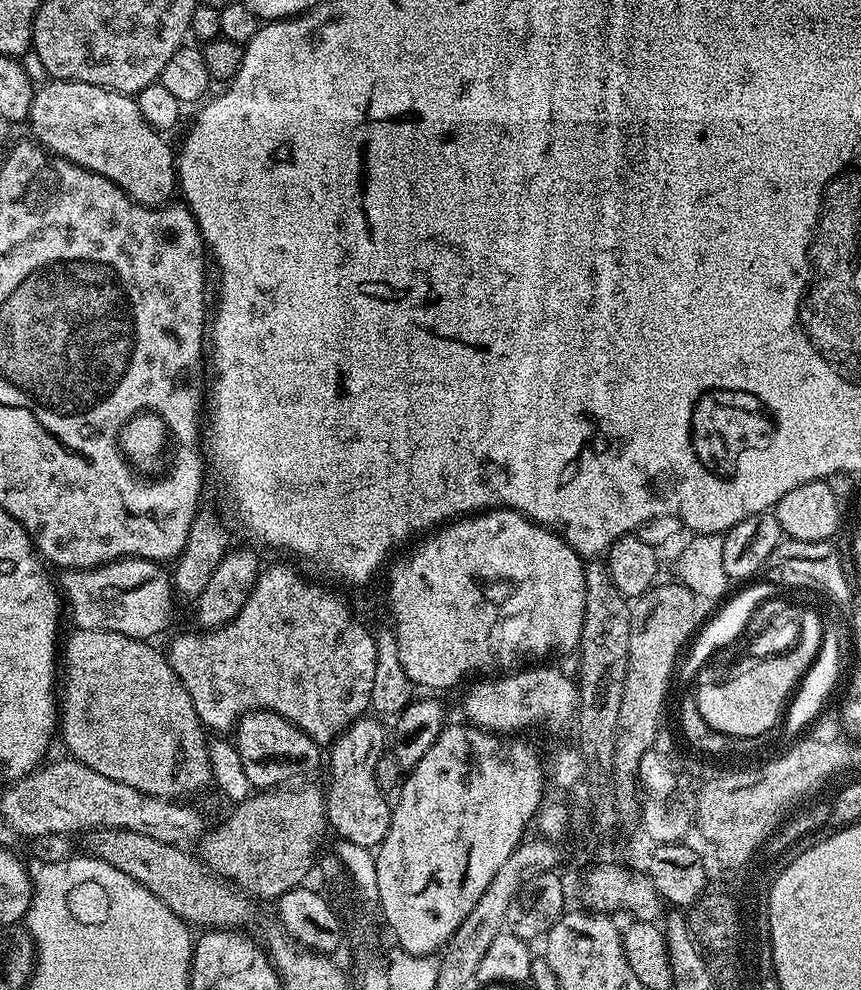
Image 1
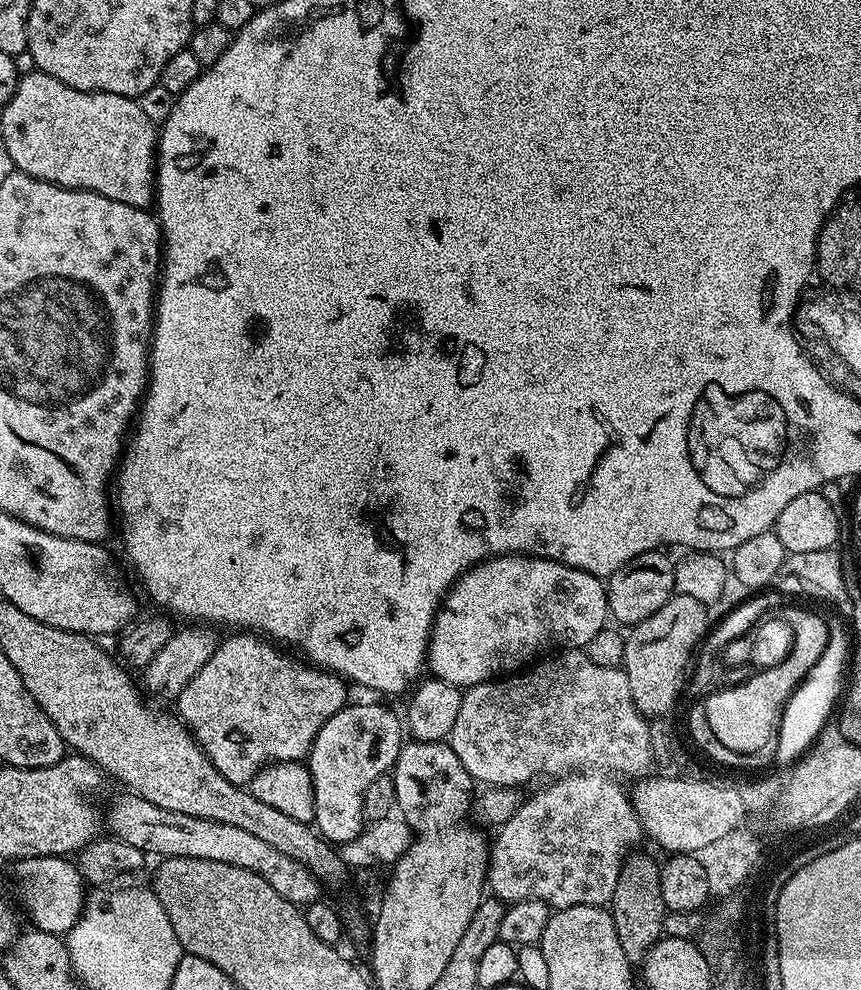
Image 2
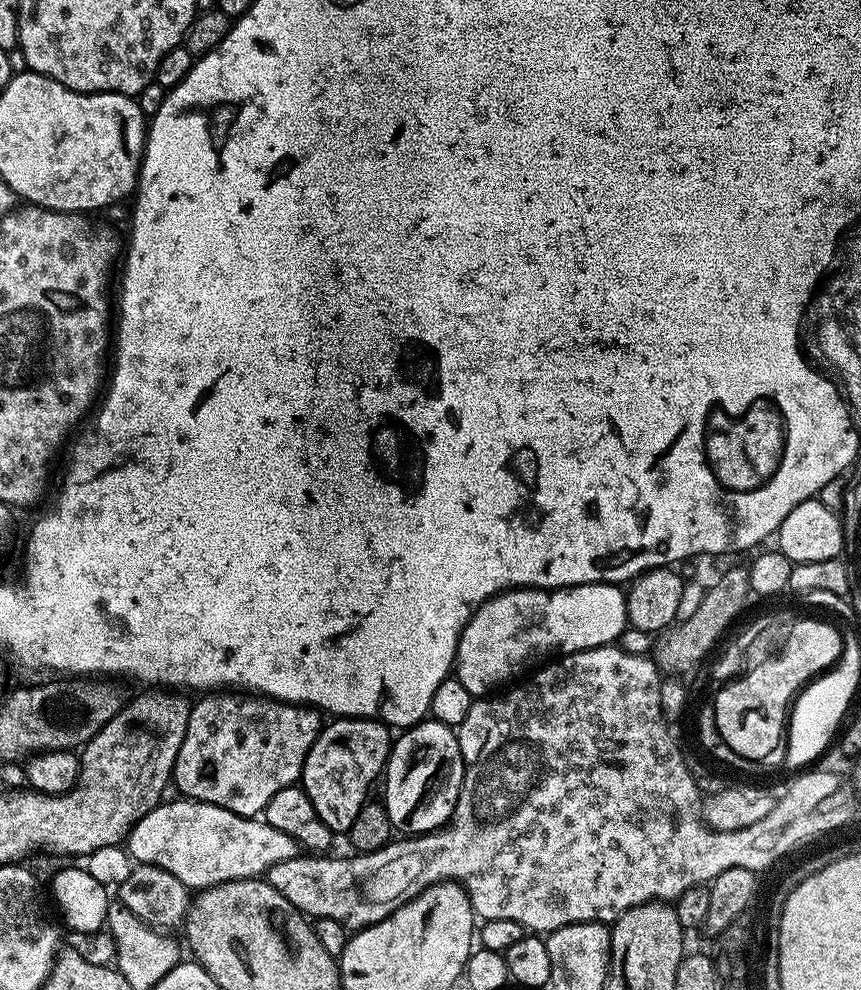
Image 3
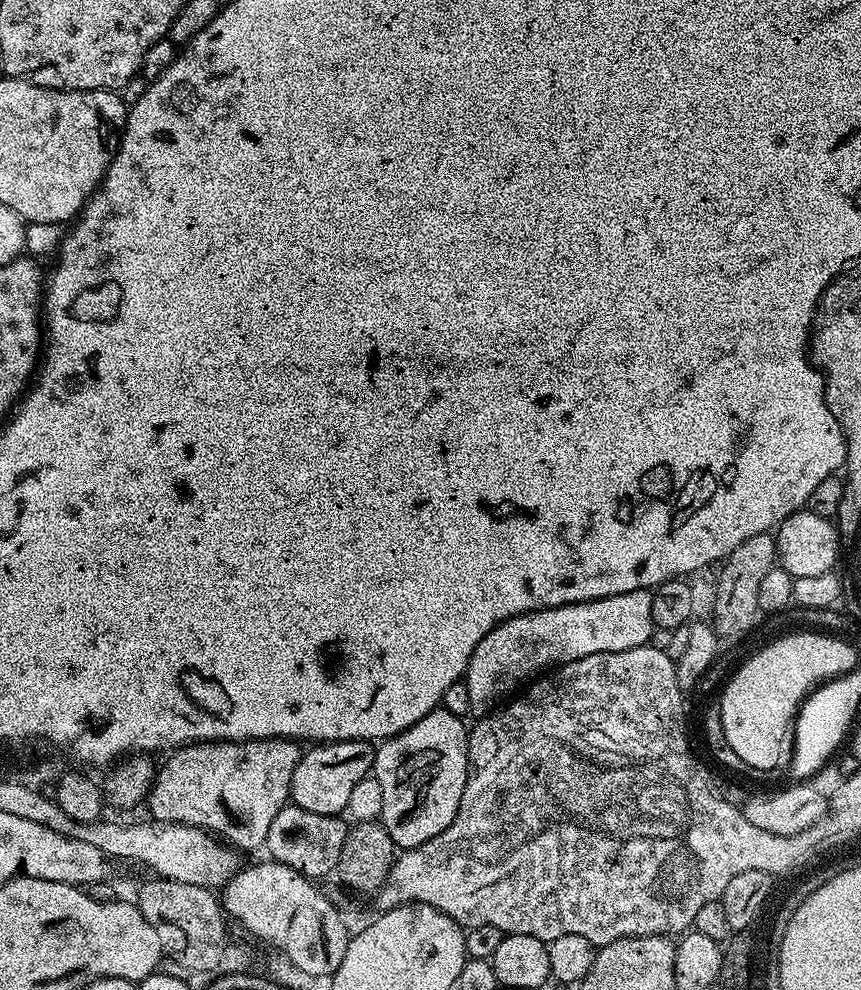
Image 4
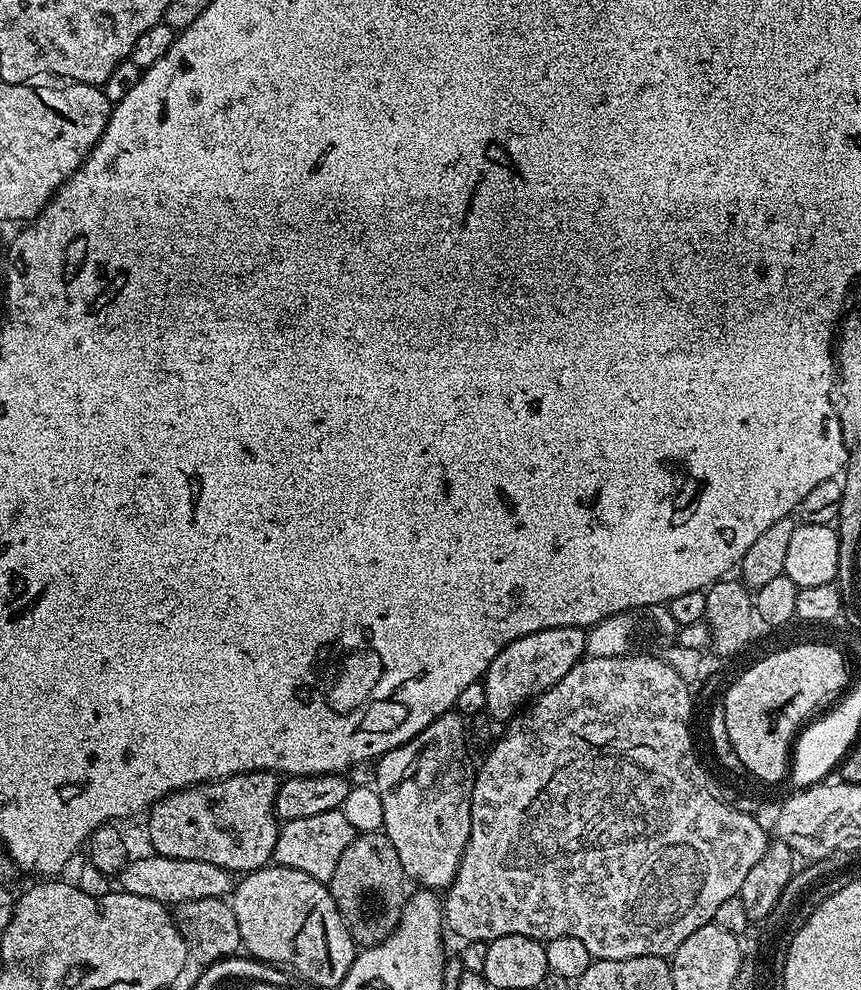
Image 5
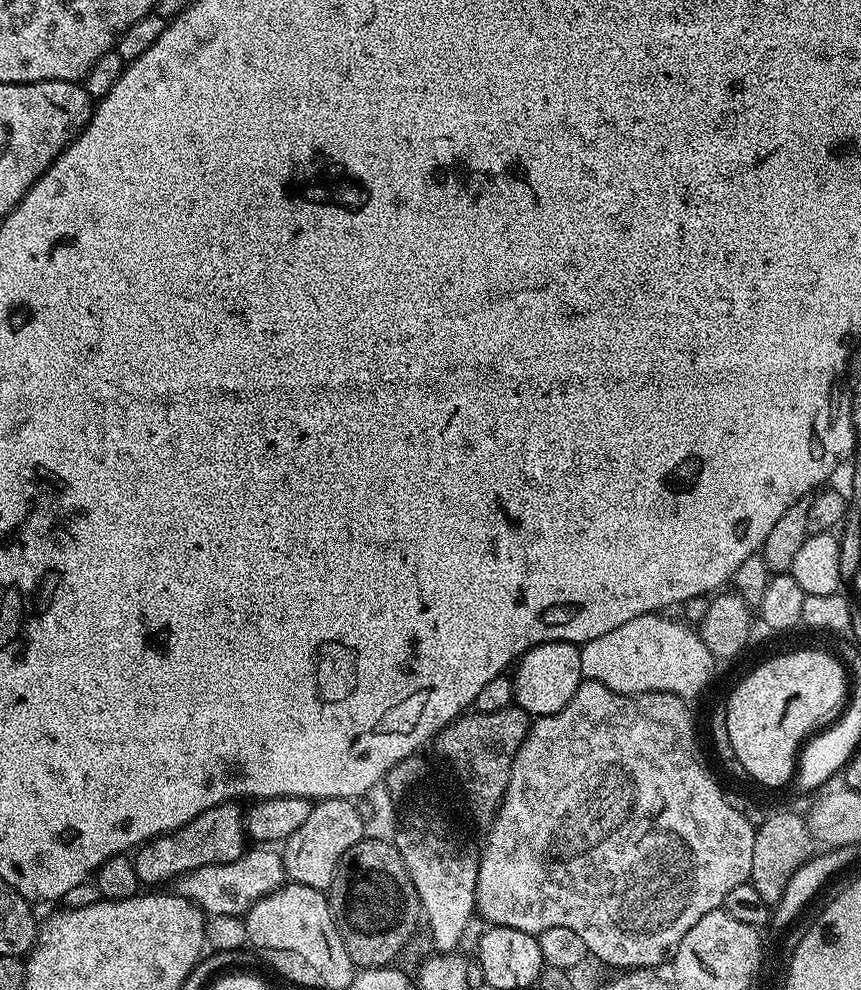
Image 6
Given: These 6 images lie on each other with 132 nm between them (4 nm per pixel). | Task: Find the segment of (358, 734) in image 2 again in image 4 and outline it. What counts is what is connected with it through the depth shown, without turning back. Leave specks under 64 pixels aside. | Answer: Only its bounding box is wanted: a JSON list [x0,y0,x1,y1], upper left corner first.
[291,740,376,816]

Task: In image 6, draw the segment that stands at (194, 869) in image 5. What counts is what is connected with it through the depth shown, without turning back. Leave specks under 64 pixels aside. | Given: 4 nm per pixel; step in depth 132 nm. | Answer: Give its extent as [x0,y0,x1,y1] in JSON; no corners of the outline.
[174,846,285,917]

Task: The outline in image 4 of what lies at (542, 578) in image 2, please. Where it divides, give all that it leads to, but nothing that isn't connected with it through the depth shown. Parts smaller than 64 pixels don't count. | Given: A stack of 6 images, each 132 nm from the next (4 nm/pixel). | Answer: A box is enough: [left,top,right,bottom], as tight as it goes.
[466,588,653,713]

